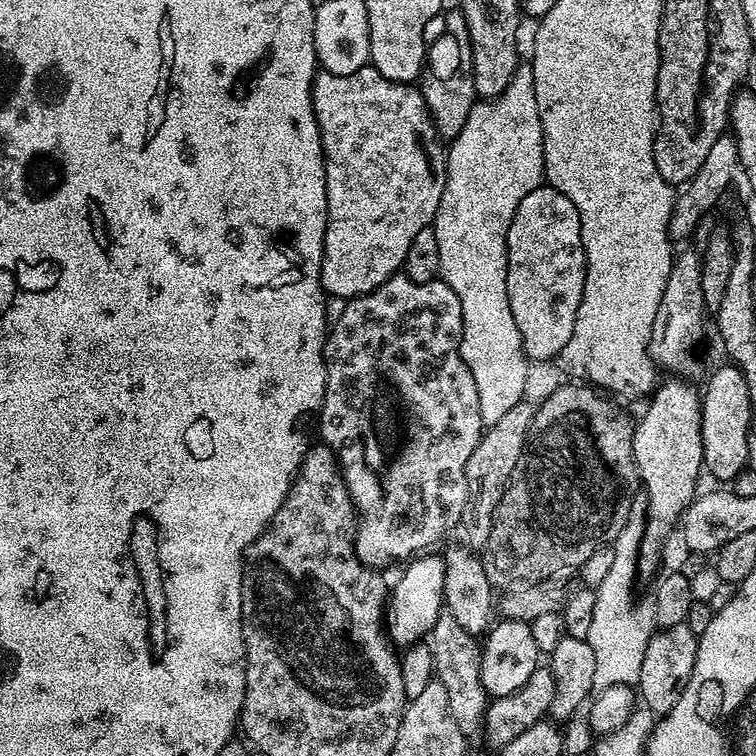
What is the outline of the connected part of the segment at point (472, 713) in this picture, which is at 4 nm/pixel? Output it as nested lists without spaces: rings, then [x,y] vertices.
[[[444,610],[434,622],[427,646],[432,651],[432,661],[436,667],[435,679],[440,680],[442,686],[446,686],[448,713],[452,715],[464,737],[479,737],[484,727],[484,712],[490,703],[490,697],[482,686],[480,677],[481,645],[475,637],[462,630],[462,626],[458,626],[458,622],[454,622],[451,614]]]

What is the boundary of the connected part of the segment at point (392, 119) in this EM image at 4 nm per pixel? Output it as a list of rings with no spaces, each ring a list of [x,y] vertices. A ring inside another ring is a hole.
[[[365,66],[345,75],[317,71],[312,79],[312,105],[322,138],[328,203],[320,281],[328,296],[364,296],[403,269],[410,242],[418,230],[435,221],[446,182],[446,152],[440,149],[419,87],[386,78],[377,68]]]

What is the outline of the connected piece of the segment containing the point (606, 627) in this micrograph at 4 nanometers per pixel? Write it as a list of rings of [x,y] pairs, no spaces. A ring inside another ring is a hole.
[[[636,514],[629,515],[628,525],[620,531],[611,545],[614,552],[614,562],[611,563],[610,570],[607,571],[606,578],[602,584],[595,587],[596,601],[594,602],[594,619],[590,621],[590,634],[588,635],[588,645],[594,650],[594,682],[593,689],[599,690],[606,686],[618,686],[627,684],[636,686],[640,683],[642,674],[642,658],[646,654],[646,646],[650,642],[654,631],[654,606],[651,599],[644,598],[637,604],[632,602],[632,583],[638,580],[636,562],[640,557],[640,540],[644,537],[645,521],[639,520]]]

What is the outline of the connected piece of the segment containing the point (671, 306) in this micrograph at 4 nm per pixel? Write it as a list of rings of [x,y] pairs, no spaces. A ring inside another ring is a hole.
[[[684,248],[675,253],[670,278],[666,278],[666,290],[662,290],[662,302],[658,302],[658,314],[654,317],[654,328],[650,333],[649,354],[657,369],[665,368],[676,378],[693,378],[700,372],[696,361],[696,347],[704,336],[704,299],[700,281],[699,251]]]

